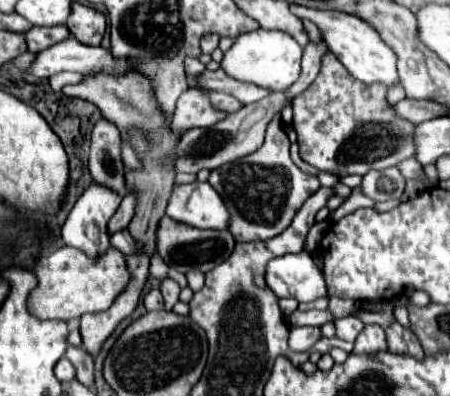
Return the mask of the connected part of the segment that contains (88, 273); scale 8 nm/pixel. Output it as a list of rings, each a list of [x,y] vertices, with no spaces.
[[[58,246],[48,254],[40,256],[32,272],[38,278],[38,286],[28,296],[28,312],[40,320],[64,320],[64,322],[80,318],[86,312],[106,310],[130,278],[124,254],[116,248],[110,248],[108,254],[100,258],[100,262],[88,262],[88,258],[80,254],[80,250]]]

